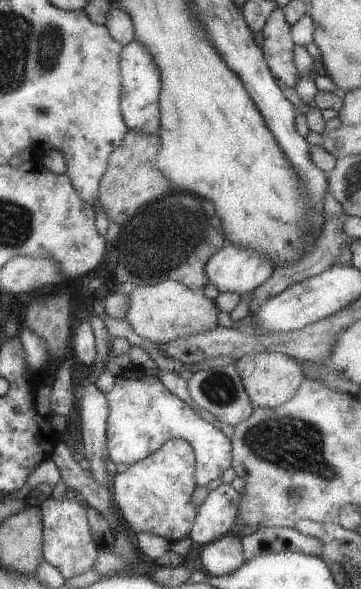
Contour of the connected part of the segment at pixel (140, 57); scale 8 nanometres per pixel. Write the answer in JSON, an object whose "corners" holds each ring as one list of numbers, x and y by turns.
{"corners":[[137,41,128,42,119,55,120,68,120,113,128,129,146,135,157,134,160,114,158,111,158,94,160,93,160,74,148,50]]}

